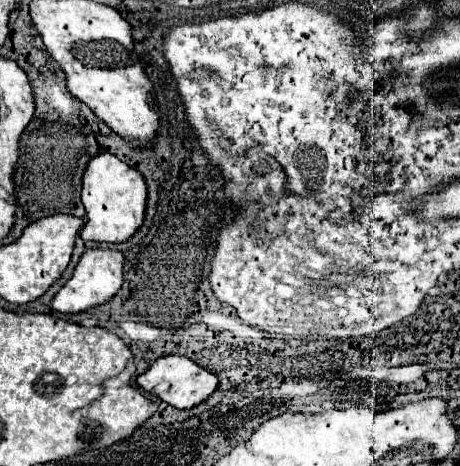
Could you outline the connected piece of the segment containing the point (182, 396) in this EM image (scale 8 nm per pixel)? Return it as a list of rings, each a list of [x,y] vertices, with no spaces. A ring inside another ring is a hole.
[[[162,356],[162,358],[158,358],[144,374],[140,374],[136,378],[136,382],[142,390],[158,396],[160,400],[164,400],[170,406],[180,408],[180,410],[188,410],[188,408],[202,404],[212,392],[218,390],[218,384],[220,384],[216,374],[198,366],[196,362],[188,360],[186,356]]]

